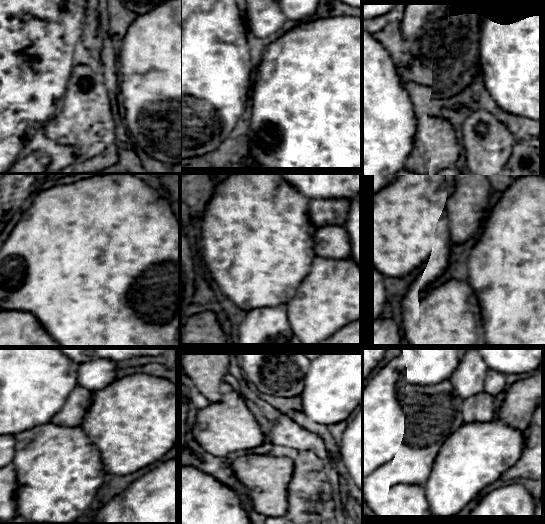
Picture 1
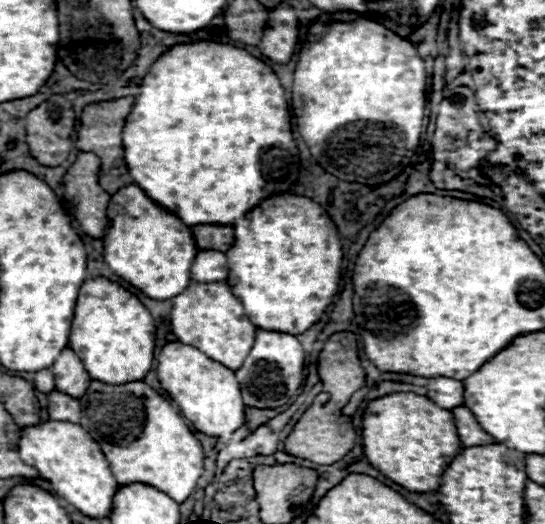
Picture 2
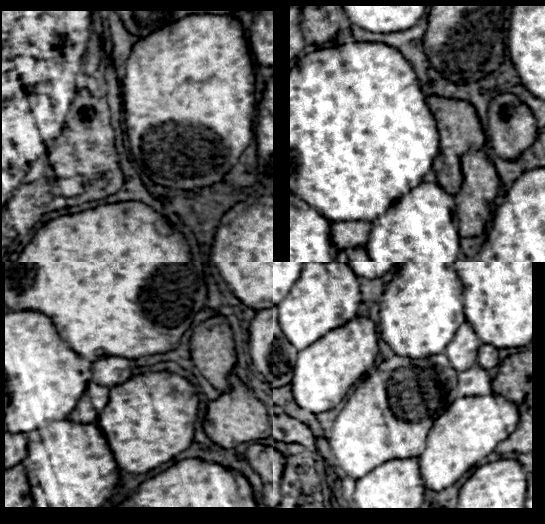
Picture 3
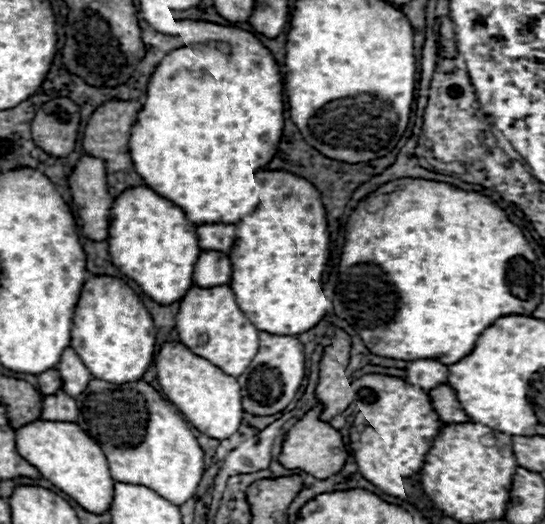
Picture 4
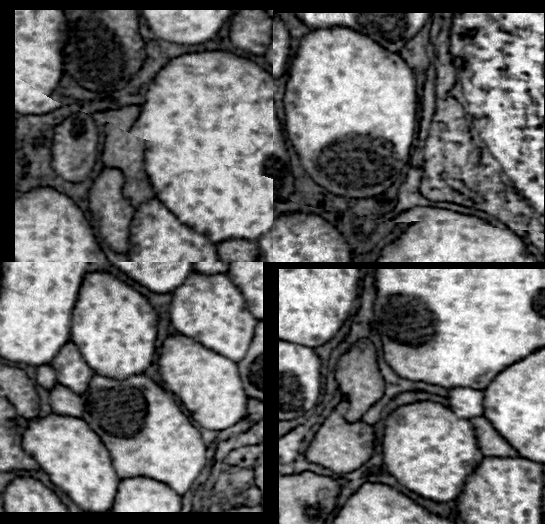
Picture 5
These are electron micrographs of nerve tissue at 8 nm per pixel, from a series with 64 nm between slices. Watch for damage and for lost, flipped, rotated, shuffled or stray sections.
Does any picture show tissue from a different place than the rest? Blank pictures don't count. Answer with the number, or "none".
none

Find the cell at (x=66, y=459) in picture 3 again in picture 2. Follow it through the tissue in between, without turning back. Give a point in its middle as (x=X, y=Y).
(x=483, y=490)

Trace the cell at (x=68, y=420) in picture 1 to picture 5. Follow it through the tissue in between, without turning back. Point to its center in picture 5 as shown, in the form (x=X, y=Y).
(x=492, y=445)

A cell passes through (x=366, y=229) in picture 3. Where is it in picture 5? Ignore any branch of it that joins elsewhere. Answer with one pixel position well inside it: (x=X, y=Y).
(x=245, y=254)

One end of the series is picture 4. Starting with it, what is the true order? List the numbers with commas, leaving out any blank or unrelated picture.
4, 3, 1, 2, 5

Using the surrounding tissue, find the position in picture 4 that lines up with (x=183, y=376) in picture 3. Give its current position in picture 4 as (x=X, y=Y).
(x=359, y=380)

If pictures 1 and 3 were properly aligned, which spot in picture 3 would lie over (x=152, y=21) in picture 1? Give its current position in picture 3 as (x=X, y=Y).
(x=154, y=49)

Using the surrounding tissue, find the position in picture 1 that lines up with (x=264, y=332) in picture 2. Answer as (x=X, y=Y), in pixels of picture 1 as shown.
(x=276, y=311)

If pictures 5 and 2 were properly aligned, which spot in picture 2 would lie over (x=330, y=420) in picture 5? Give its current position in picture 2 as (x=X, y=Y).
(x=314, y=411)

